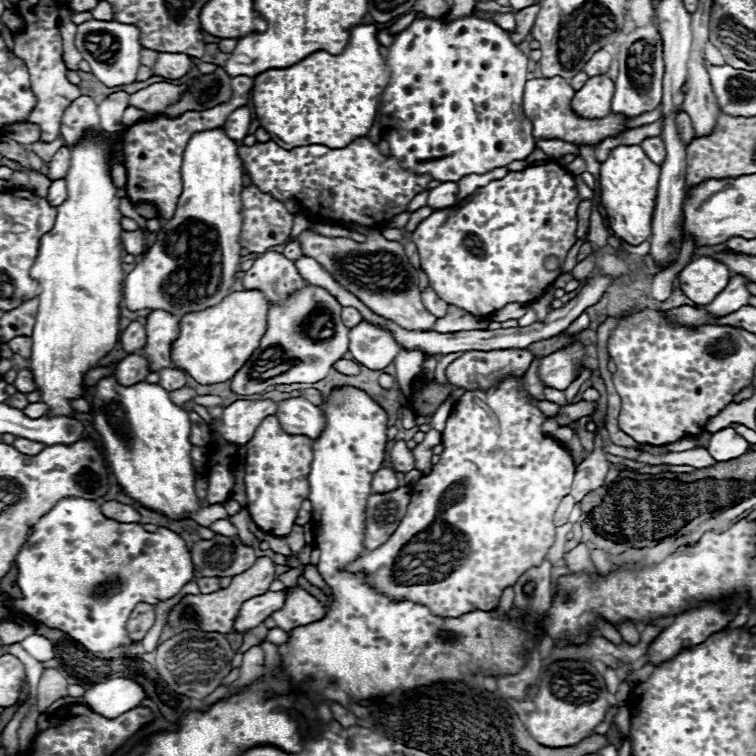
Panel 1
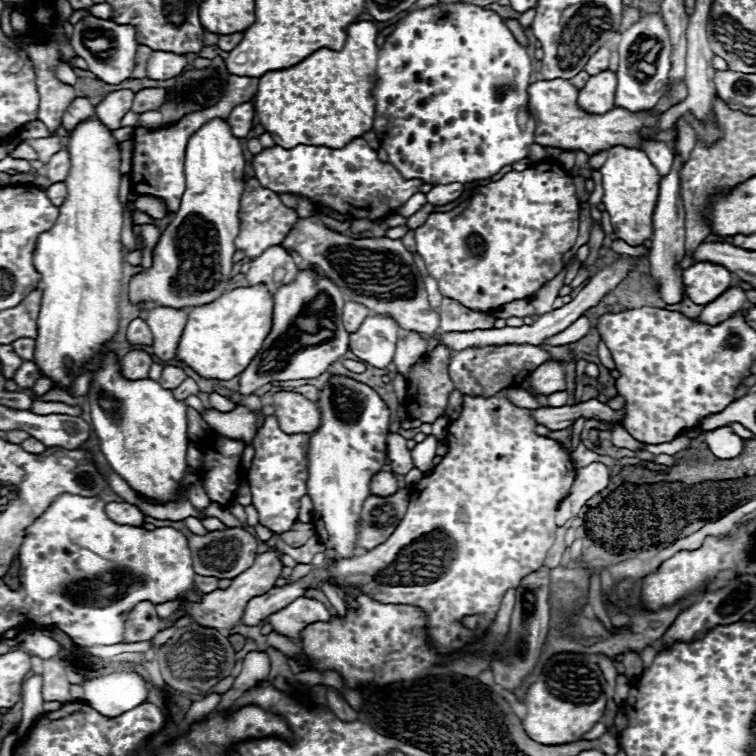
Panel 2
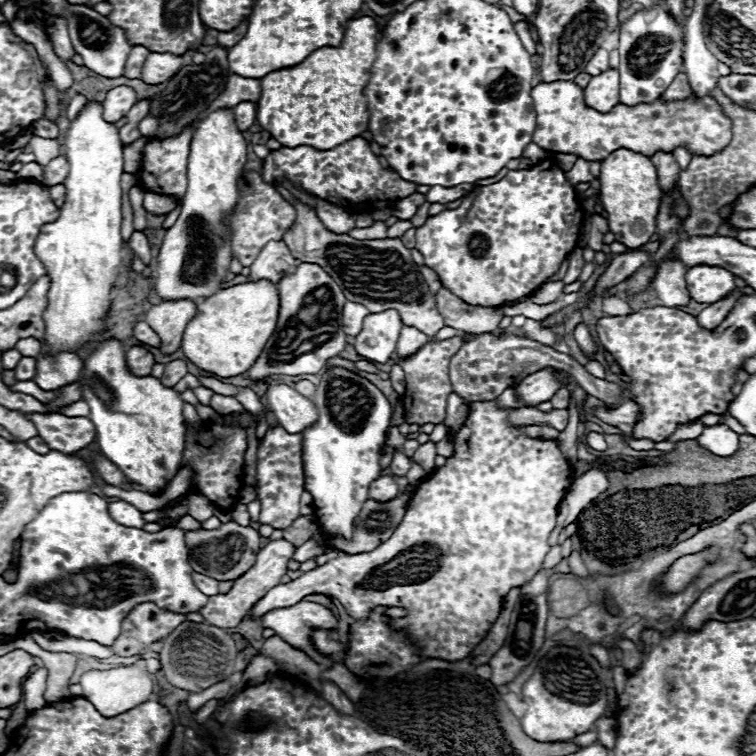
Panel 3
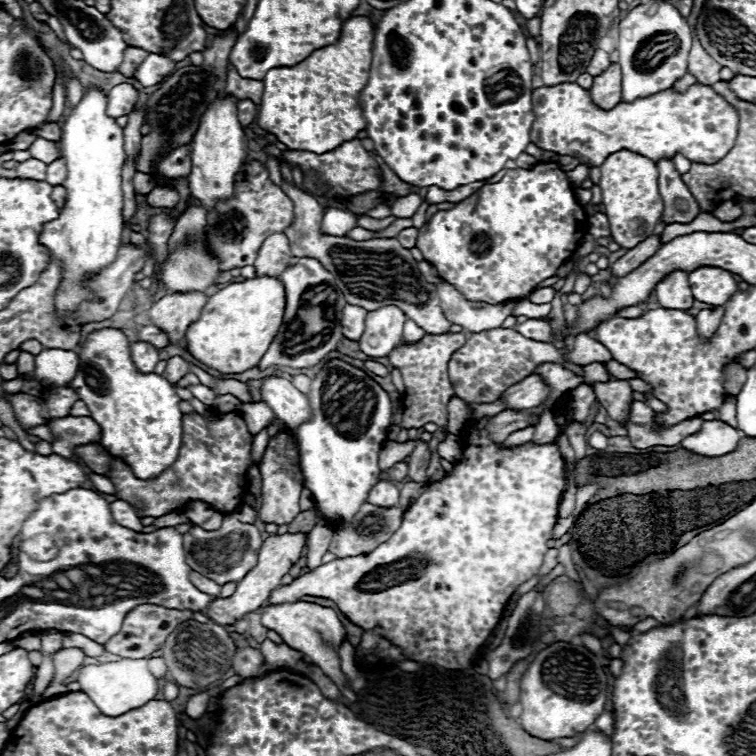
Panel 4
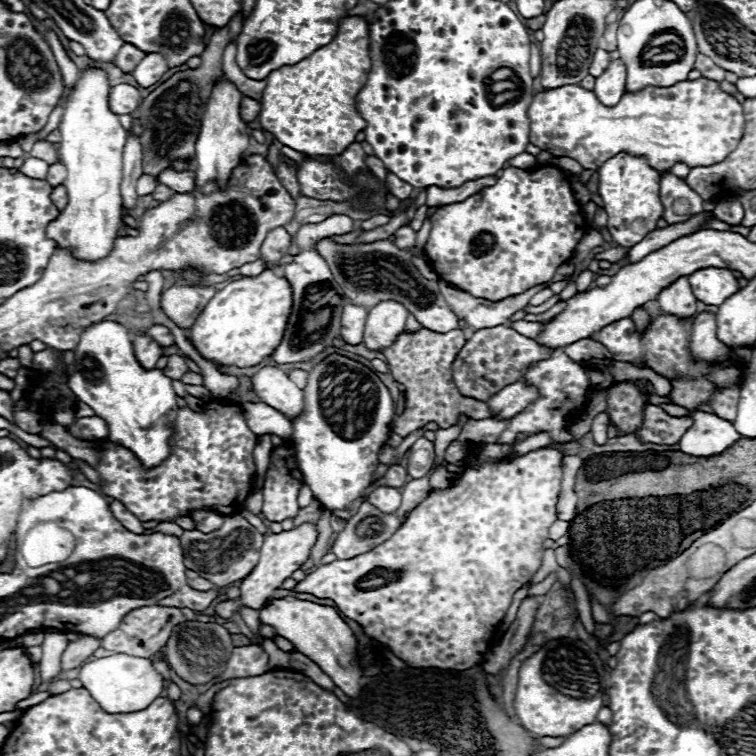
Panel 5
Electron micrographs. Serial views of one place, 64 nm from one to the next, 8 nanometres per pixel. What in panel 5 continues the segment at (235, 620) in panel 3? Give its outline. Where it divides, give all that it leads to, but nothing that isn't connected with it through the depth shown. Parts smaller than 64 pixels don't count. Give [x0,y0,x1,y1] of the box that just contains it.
[214,524,316,620]

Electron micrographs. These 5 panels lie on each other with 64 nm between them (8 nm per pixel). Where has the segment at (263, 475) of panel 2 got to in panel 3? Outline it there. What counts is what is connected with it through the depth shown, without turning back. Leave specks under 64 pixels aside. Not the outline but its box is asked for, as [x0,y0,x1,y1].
[256,426,304,530]

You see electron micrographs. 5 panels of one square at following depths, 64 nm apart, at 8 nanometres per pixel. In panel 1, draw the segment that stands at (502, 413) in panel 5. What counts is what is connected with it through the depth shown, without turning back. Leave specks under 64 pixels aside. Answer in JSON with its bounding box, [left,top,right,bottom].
[540,340,584,390]

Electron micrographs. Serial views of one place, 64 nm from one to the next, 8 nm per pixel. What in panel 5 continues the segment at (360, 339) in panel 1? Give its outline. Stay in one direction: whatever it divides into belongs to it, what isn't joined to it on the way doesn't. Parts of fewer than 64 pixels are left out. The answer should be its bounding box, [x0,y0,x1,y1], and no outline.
[362,302,408,352]

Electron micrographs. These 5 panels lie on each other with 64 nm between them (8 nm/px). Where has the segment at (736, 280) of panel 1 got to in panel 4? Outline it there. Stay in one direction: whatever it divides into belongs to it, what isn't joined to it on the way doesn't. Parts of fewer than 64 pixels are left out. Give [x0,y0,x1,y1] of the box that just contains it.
[696,306,724,338]

